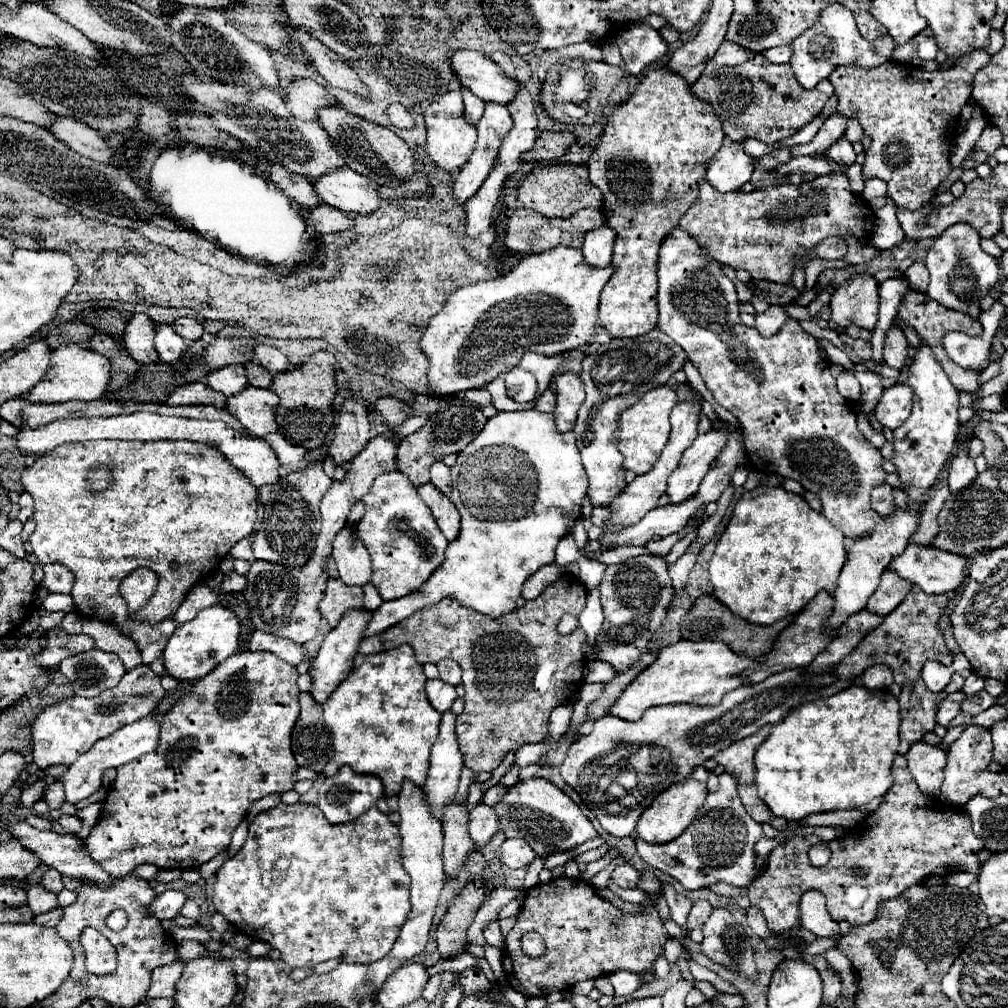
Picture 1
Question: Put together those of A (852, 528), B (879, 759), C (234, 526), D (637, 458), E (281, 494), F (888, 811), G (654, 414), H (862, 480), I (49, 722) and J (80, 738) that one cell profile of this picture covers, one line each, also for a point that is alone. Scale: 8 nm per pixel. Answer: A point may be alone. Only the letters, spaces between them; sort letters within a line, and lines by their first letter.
A H
B
C
D G
E
F
I J

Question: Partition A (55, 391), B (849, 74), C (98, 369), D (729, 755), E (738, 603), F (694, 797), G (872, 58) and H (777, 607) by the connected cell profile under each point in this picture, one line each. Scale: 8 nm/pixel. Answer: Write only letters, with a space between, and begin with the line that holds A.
A C
B
D
E H
F
G

